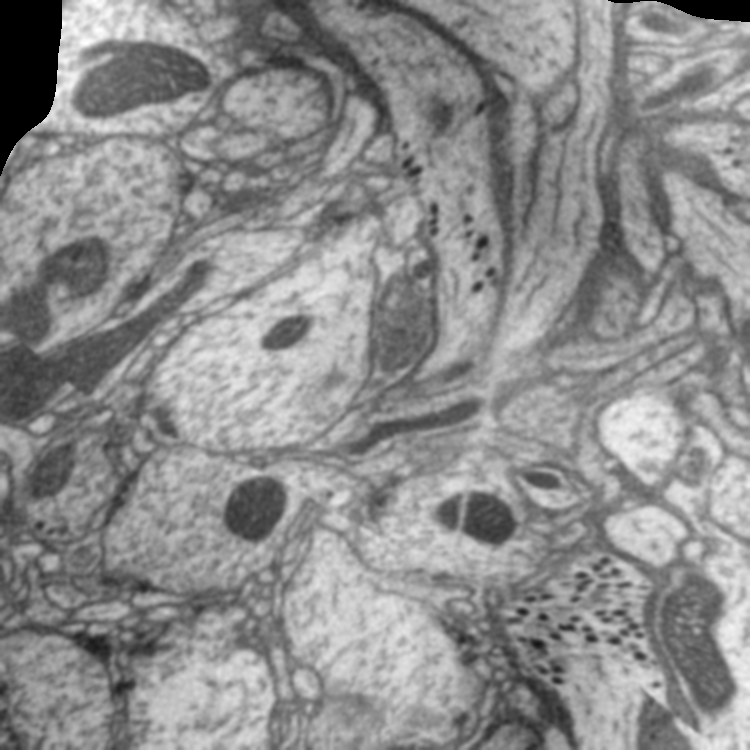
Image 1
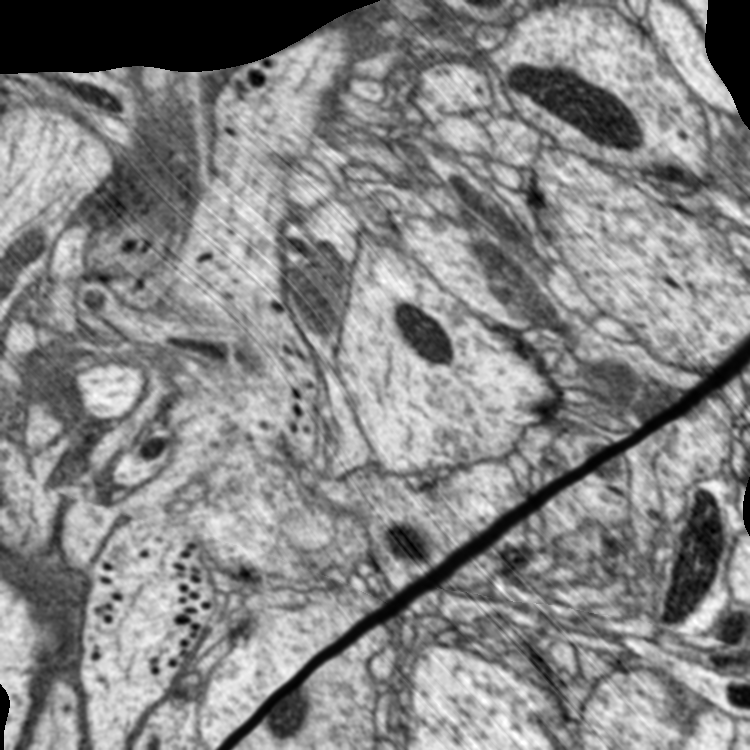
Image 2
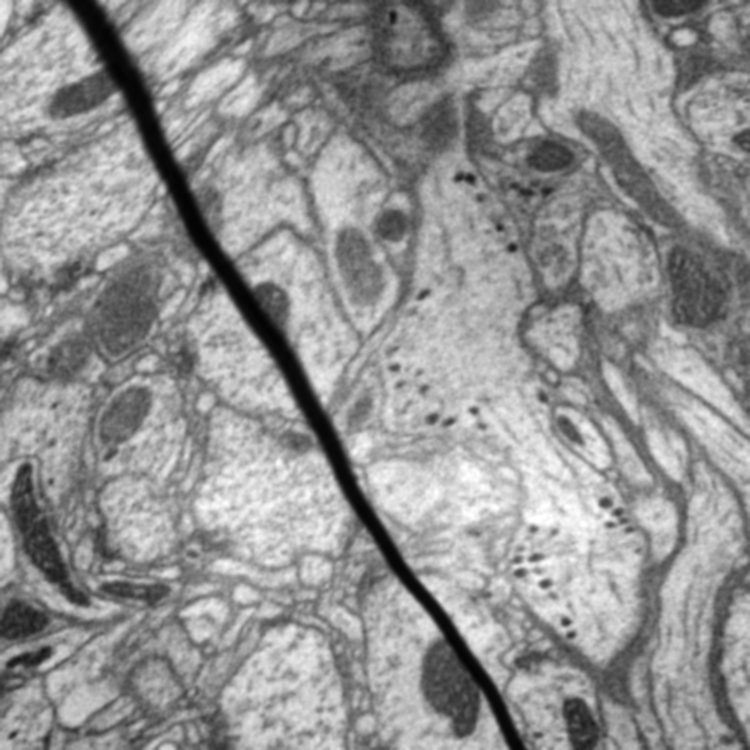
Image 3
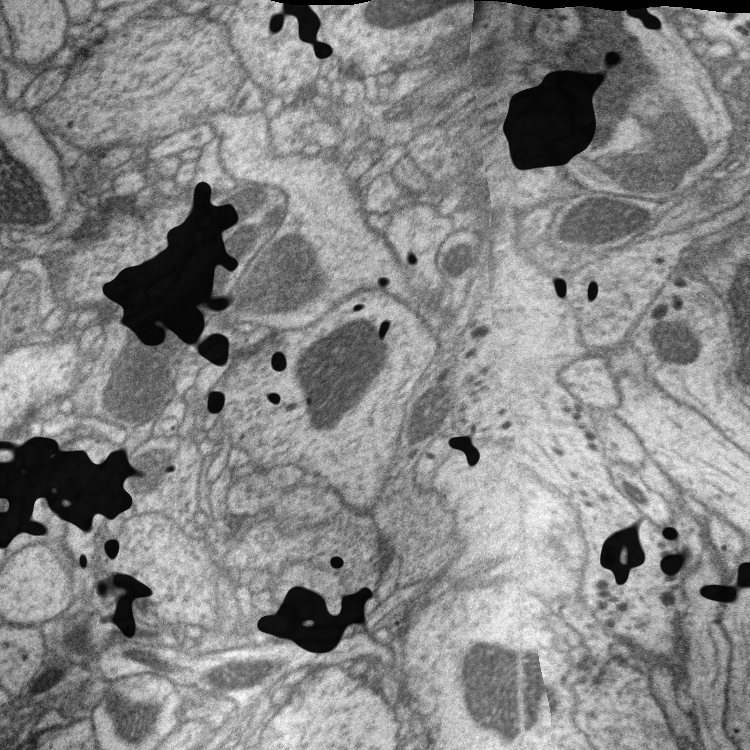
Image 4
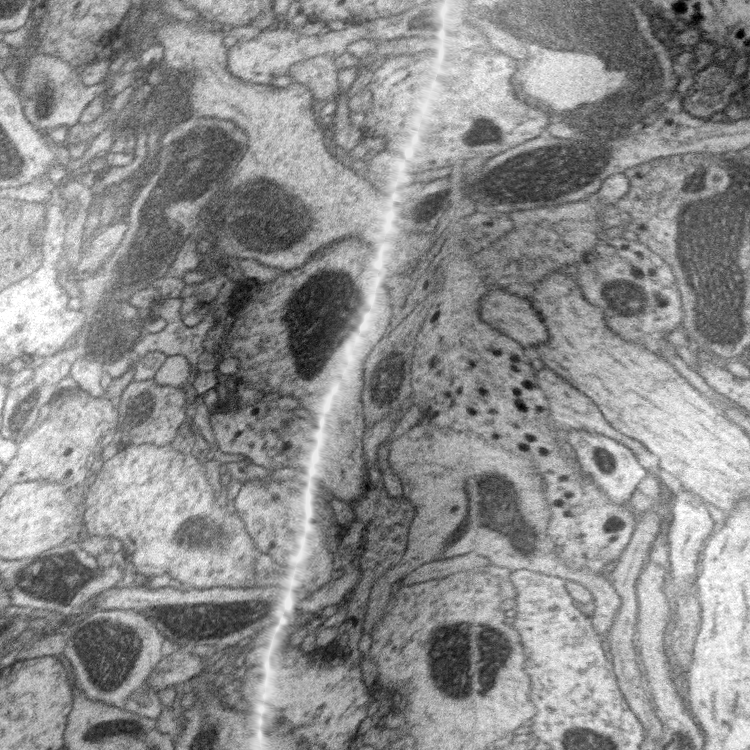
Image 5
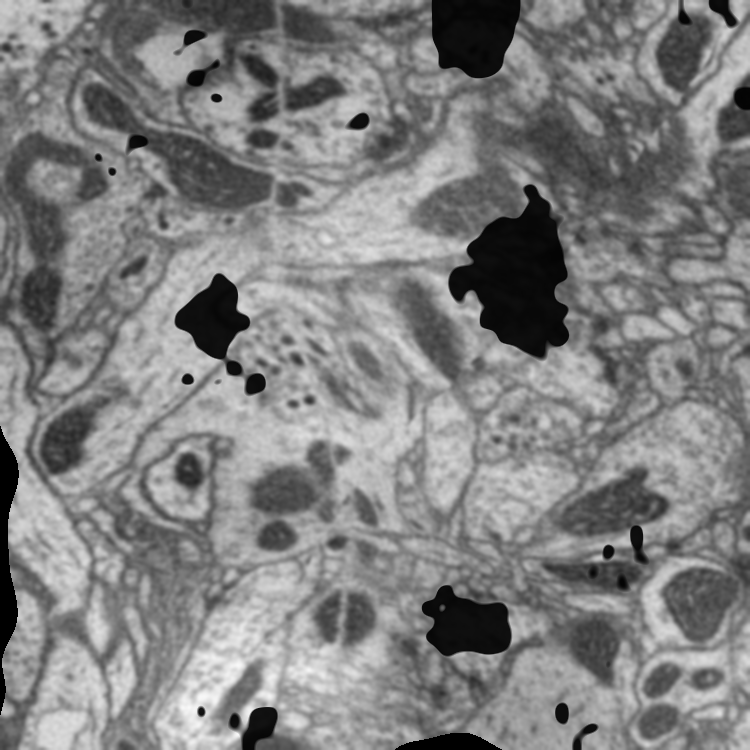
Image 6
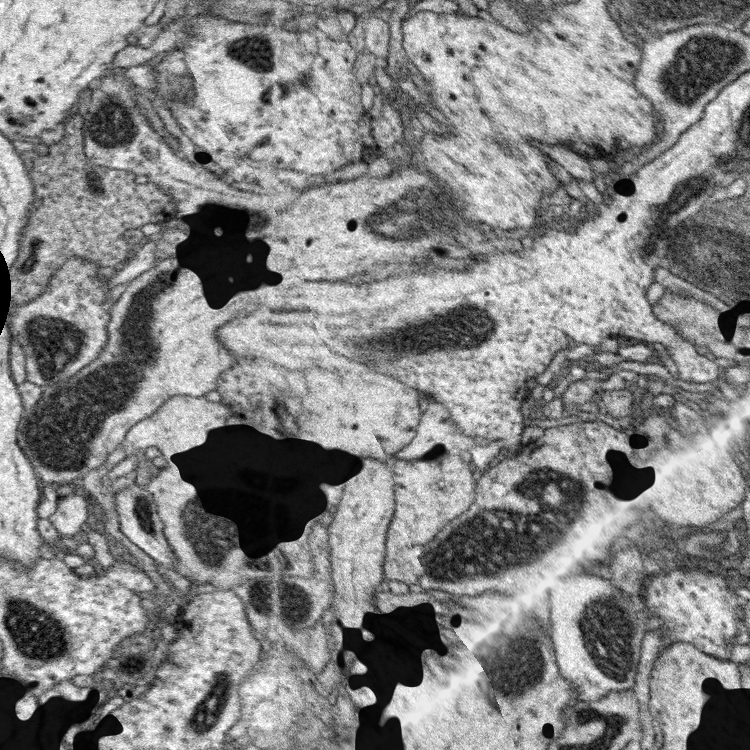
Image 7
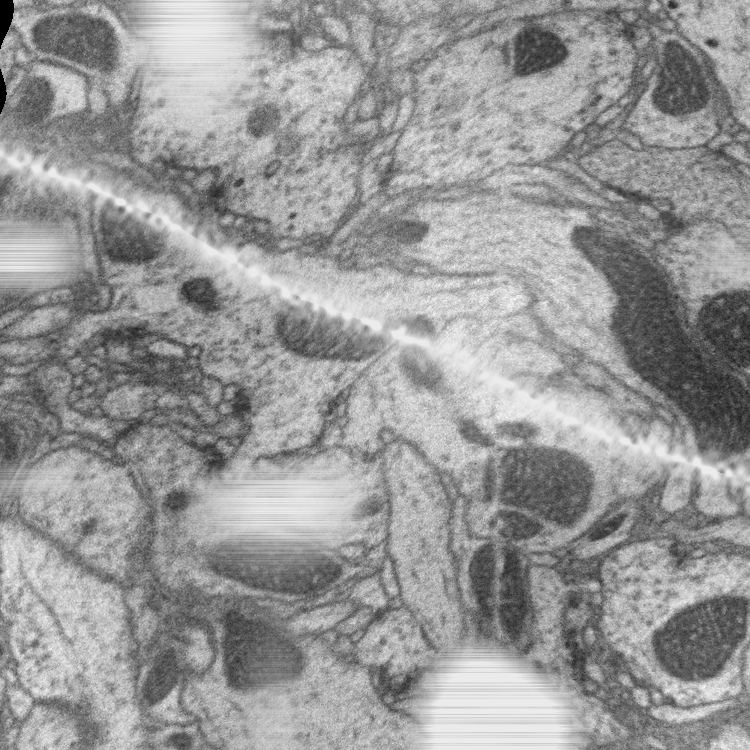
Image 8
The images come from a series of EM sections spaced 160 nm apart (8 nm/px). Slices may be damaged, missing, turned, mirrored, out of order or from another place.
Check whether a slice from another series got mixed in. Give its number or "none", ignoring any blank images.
none

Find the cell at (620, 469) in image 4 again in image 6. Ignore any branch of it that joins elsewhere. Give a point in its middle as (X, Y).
(178, 483)

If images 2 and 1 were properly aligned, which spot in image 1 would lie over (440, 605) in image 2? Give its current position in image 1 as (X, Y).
(248, 607)

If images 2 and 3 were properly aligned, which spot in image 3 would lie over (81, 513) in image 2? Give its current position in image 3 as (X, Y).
(664, 479)

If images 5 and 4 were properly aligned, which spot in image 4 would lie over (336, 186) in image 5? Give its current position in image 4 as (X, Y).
(380, 247)

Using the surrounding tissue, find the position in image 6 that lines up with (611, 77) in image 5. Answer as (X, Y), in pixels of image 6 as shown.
(142, 57)

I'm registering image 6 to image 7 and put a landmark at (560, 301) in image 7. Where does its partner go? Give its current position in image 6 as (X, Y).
(612, 255)

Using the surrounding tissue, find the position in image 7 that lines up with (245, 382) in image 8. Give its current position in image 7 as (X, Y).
(518, 369)

